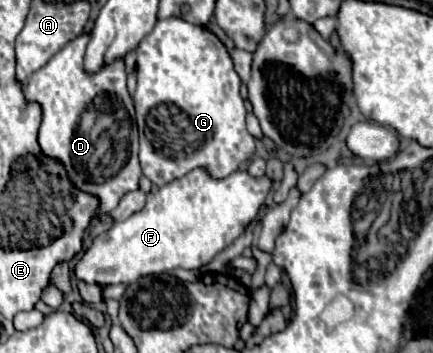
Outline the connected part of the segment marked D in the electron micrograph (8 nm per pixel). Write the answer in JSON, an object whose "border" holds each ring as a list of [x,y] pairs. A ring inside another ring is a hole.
{"border":[[[82,35],[60,49],[30,77],[24,97],[28,103],[38,103],[42,107],[42,125],[38,131],[42,153],[64,165],[66,175],[76,189],[92,193],[100,201],[100,213],[110,213],[128,191],[138,189],[142,177],[138,161],[138,127],[134,121],[134,105],[126,89],[124,63],[116,61],[98,73],[88,75],[82,65],[86,43],[88,35]]]}

